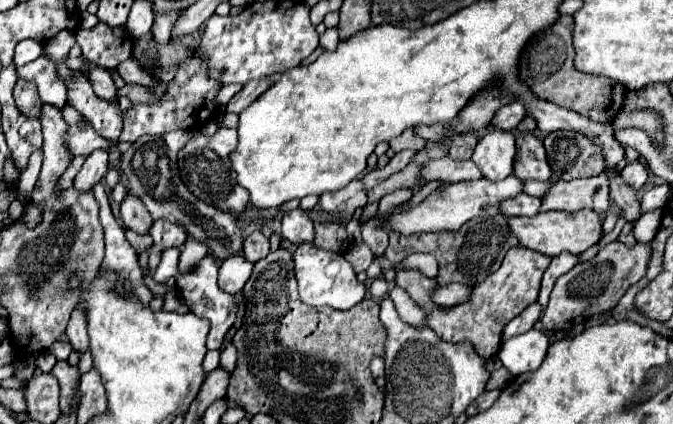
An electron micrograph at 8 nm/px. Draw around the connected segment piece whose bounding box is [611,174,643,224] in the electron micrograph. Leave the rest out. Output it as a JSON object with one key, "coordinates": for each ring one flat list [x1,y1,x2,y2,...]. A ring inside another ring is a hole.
{"coordinates":[[619,174,611,180,611,200,621,208,621,214,623,214,631,224,635,224,635,222,643,216,643,210,641,210,639,198,637,198,637,192,631,190,631,188,619,178]]}

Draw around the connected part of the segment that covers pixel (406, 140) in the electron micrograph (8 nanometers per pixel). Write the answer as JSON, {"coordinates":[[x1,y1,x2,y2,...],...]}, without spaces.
{"coordinates":[[409,130,409,132,403,132,397,140,391,140,389,142,389,148,393,150,393,152,401,152,401,150,405,150,405,148,425,148,425,140,423,138,419,138,419,136,415,136,415,132,413,130]]}

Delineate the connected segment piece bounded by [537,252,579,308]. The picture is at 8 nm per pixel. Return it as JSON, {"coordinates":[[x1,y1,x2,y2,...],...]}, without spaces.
{"coordinates":[[561,252,559,256,555,256,555,258,551,260,549,268,547,268,545,274,543,274,541,292,539,292,539,298,537,298,537,304,539,304,541,308,547,306,547,300,549,300,549,294,551,294,551,288,553,288,555,280,557,280,561,274,569,272,575,264,579,264,579,256,573,256,571,252]]}

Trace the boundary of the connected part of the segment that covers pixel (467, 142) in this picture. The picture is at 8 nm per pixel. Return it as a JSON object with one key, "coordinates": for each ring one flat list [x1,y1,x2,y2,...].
{"coordinates":[[473,134,453,136,451,146,449,146,449,158,451,160,469,160,475,144,477,144,477,138]]}

